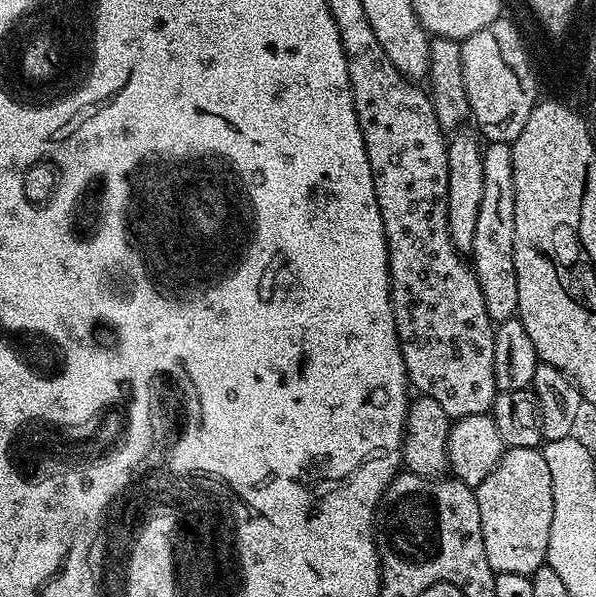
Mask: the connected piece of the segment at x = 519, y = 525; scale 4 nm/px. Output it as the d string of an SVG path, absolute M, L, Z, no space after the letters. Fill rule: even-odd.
M507 448L501 462L497 462L493 474L489 474L489 478L485 478L485 482L481 482L479 487L474 489L474 494L477 498L477 510L481 514L481 534L485 542L485 558L489 558L491 571L530 576L538 568L544 567L547 558L547 547L549 546L549 526L553 522L553 478L549 478L549 466L545 466L542 451L539 448Z

